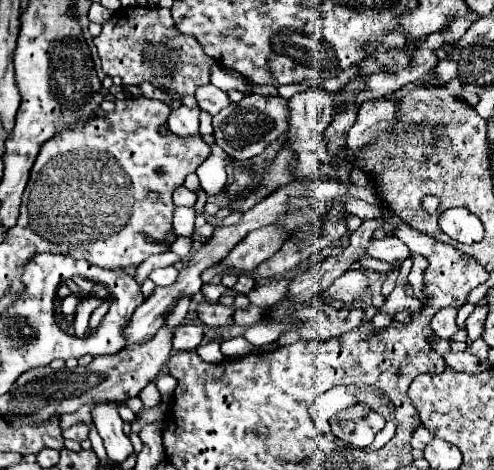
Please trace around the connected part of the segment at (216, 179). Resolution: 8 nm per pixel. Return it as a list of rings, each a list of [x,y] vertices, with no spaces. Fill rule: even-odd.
[[[216,143],[210,145],[210,155],[196,171],[200,177],[200,187],[206,193],[220,193],[226,187],[226,163],[228,163],[228,159],[230,157]]]

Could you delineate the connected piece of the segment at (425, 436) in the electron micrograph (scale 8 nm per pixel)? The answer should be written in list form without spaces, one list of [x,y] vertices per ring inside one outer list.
[[[420,425],[420,427],[414,431],[414,435],[412,435],[412,447],[414,447],[414,449],[424,449],[424,447],[432,441],[432,437],[434,437],[434,435],[432,435],[430,431],[426,431],[426,427]]]

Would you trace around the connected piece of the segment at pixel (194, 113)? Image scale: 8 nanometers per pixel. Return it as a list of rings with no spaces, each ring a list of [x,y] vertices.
[[[184,105],[174,109],[168,117],[168,129],[170,133],[178,137],[196,135],[198,133],[198,109],[188,109]]]

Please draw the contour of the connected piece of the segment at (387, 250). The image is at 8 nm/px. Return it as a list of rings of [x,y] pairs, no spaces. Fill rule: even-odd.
[[[392,235],[392,237],[384,237],[384,239],[372,239],[366,247],[366,255],[386,261],[386,263],[394,263],[398,259],[404,261],[410,255],[410,251],[404,241],[400,241],[398,237]]]

